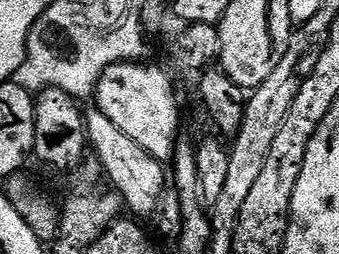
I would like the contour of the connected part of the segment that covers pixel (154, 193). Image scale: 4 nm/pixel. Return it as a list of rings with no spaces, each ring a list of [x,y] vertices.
[[[91,107],[84,112],[84,127],[87,130],[87,140],[92,152],[97,153],[97,157],[109,177],[114,190],[123,199],[124,208],[132,215],[147,215],[160,208],[164,193],[163,185],[167,183],[167,171],[165,173],[164,164],[153,158],[149,153],[137,145],[135,141],[125,136],[125,133],[118,129],[117,125],[109,117],[96,107]]]

